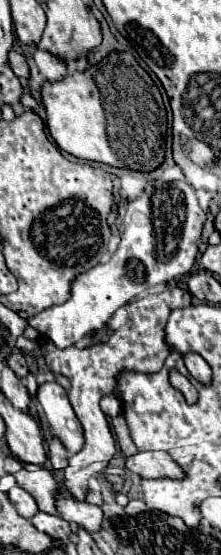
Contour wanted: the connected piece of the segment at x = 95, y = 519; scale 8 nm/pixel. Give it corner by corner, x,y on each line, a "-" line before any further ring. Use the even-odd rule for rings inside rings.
61,489
59,497
57,497
57,511
65,521
73,521
81,527
85,527
89,533
99,533
101,529
101,521
103,521
103,511
97,505
91,503
81,503
75,501
65,489

